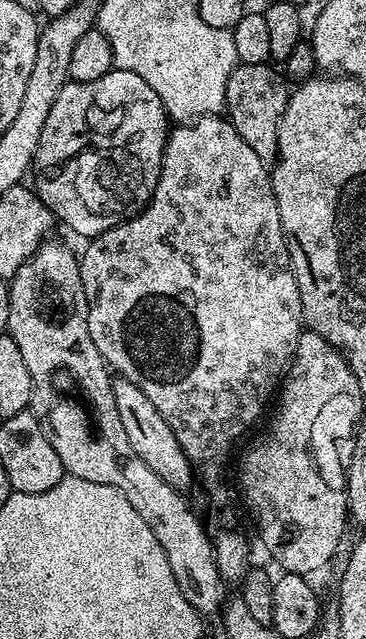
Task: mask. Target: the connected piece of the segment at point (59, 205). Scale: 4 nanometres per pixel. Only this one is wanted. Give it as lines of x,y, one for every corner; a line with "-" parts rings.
112,68
106,78
101,81
73,81
68,80
67,84
59,90
57,99
53,103
53,108
49,111
49,119
45,119
45,127
41,127
41,139
37,143
37,151
33,162
33,177
35,173
35,182
33,188
49,207
49,211
54,215
56,222
61,226
68,225
77,236
82,239
90,239
117,227
123,221
130,221
142,211
144,207
151,202
153,191
157,187
157,179
161,175
161,163
163,162
163,152
167,146
167,135
169,132
169,118
161,99
157,99
157,91
141,79
141,75
133,75
133,71

